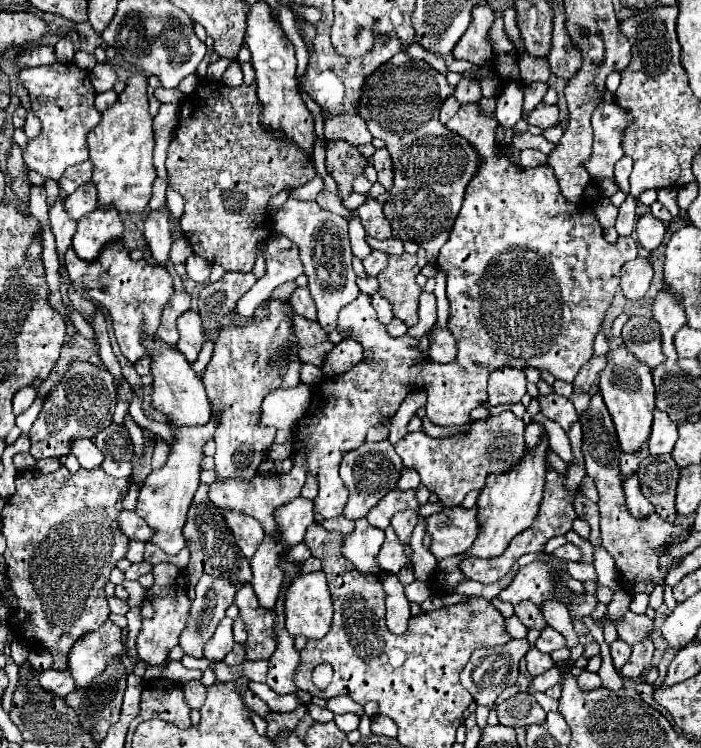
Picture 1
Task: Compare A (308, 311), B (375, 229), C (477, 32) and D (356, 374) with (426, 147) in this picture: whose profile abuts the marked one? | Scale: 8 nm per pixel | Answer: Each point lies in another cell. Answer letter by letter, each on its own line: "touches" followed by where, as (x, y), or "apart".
A: apart
B: touches (386, 218)
C: apart
D: touches (466, 185)

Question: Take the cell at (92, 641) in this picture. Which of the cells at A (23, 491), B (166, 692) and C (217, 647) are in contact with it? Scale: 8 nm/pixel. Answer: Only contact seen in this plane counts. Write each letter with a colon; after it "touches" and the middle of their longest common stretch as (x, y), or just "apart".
A: touches (79, 638)
B: apart
C: apart

